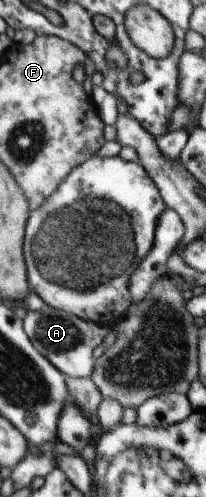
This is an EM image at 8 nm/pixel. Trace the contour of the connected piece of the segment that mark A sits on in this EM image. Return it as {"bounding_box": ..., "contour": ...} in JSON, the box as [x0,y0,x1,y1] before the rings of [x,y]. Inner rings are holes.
{"bounding_box":[22,304,111,378],"contour":[[[46,304],[39,311],[26,311],[22,316],[24,331],[31,338],[33,348],[49,360],[53,367],[59,369],[65,378],[90,378],[93,366],[91,351],[102,343],[102,339],[111,329],[99,326],[88,320],[81,321],[79,317],[62,310],[51,308]]]}

